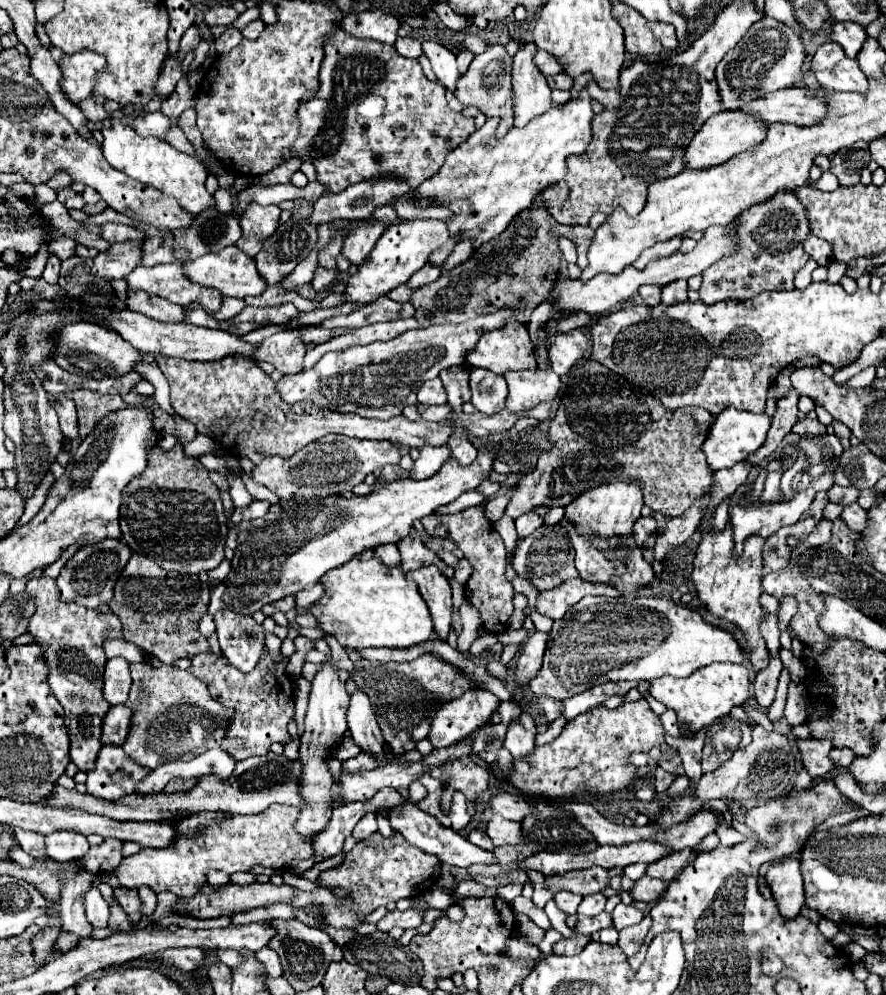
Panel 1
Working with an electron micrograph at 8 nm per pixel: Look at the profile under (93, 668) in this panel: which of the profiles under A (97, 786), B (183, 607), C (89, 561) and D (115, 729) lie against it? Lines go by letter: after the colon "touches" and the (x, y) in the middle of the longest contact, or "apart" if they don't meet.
A: touches (95, 759)
B: touches (118, 618)
C: touches (75, 601)
D: touches (102, 725)

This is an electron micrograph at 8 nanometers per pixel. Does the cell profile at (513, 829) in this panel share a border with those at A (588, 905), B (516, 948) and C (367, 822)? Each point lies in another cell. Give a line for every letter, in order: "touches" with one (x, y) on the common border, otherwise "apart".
A: apart
B: apart
C: apart

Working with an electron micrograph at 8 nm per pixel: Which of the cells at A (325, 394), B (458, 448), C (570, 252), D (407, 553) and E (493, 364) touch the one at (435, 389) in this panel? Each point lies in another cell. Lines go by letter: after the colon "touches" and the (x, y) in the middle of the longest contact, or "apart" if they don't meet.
A: touches (422, 384)
B: apart
C: apart
D: apart
E: apart

